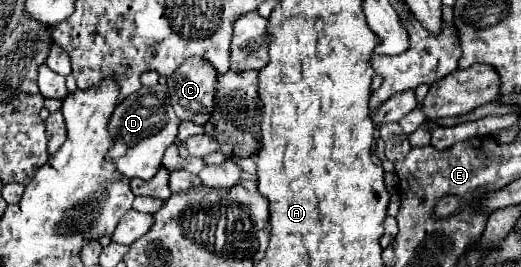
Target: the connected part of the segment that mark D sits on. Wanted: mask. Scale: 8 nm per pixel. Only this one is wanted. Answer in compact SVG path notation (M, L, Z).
M156 84L150 88L142 86L138 92L128 96L122 104L118 104L110 116L108 132L112 136L114 146L110 148L106 160L112 162L116 170L128 180L132 178L150 180L162 166L164 150L176 142L178 124L180 124L180 118L176 118L174 110L168 104L166 86L162 84Z

